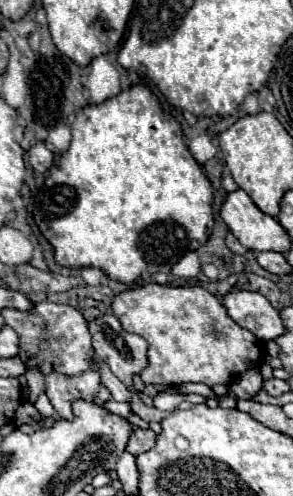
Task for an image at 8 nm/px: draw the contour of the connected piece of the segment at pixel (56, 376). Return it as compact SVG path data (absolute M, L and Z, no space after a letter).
M88 370L78 376L64 376L60 372L50 372L46 376L46 396L56 408L56 414L66 420L74 418L72 402L78 398L94 398L98 386L100 375L95 370Z

